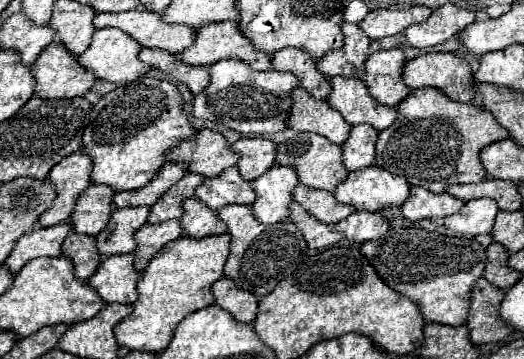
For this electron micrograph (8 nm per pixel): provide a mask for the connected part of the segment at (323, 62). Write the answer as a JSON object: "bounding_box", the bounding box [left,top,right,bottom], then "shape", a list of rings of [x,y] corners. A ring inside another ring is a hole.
{"bounding_box":[317,24,371,78],"shape":[[[341,24],[345,44],[337,50],[327,52],[321,60],[317,60],[317,70],[331,78],[331,76],[343,76],[343,78],[363,78],[365,74],[365,58],[369,56],[367,48],[371,44],[369,36],[357,26],[357,24]]]}

